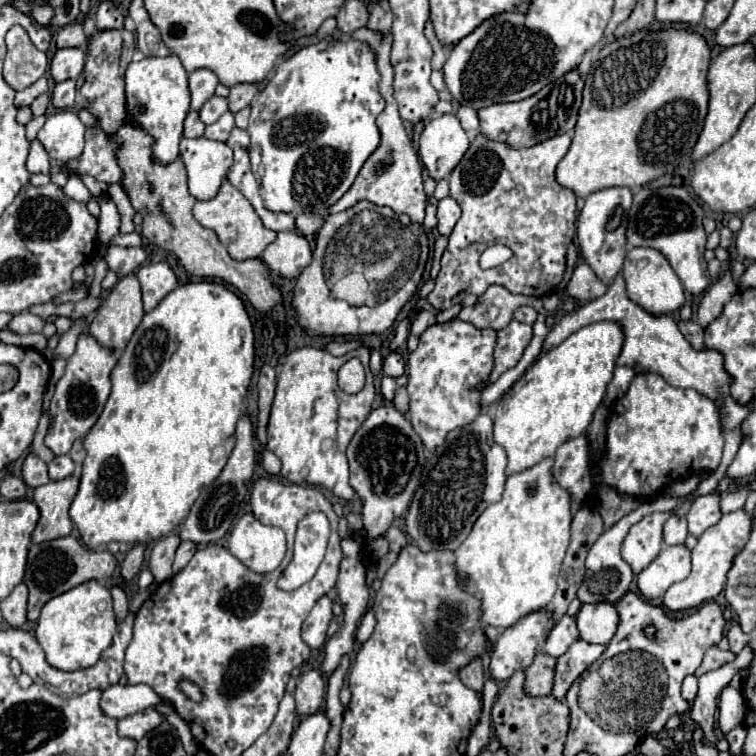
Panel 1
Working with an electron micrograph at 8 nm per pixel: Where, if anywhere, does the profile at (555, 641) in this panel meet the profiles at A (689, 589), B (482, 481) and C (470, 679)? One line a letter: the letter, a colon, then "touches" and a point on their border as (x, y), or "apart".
A: apart
B: apart
C: apart

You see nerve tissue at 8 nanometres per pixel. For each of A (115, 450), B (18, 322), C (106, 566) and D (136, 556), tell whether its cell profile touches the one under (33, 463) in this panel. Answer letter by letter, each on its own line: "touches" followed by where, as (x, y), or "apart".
A: apart
B: apart
C: apart
D: apart

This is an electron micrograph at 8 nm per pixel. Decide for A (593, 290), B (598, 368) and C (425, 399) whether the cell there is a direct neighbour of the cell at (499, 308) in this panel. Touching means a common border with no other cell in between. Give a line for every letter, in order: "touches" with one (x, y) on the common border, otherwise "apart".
A: apart
B: apart
C: touches (474, 325)

